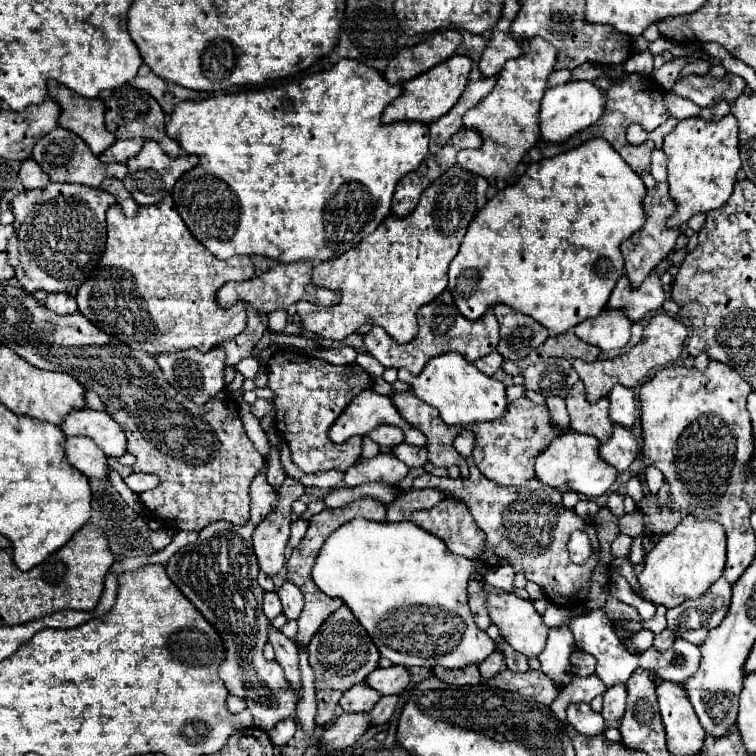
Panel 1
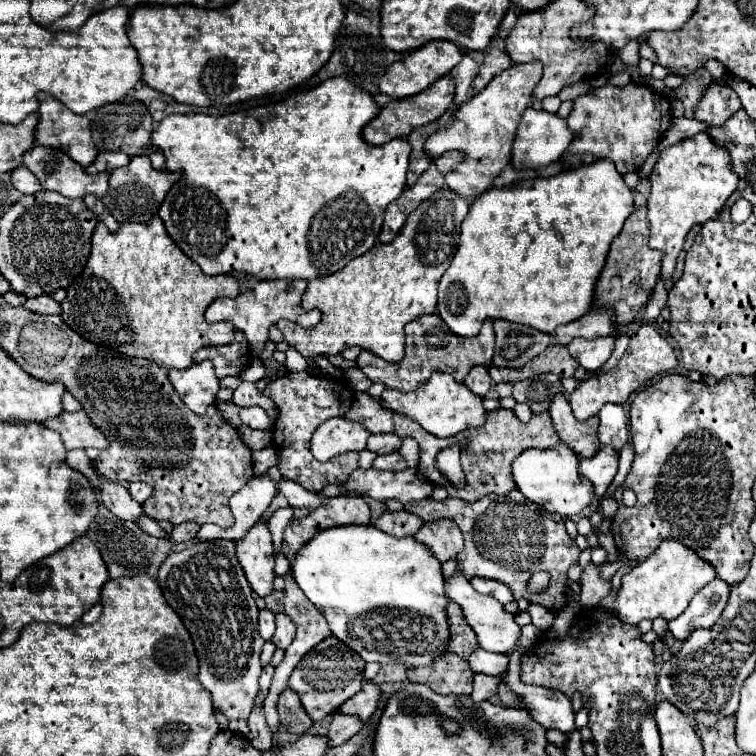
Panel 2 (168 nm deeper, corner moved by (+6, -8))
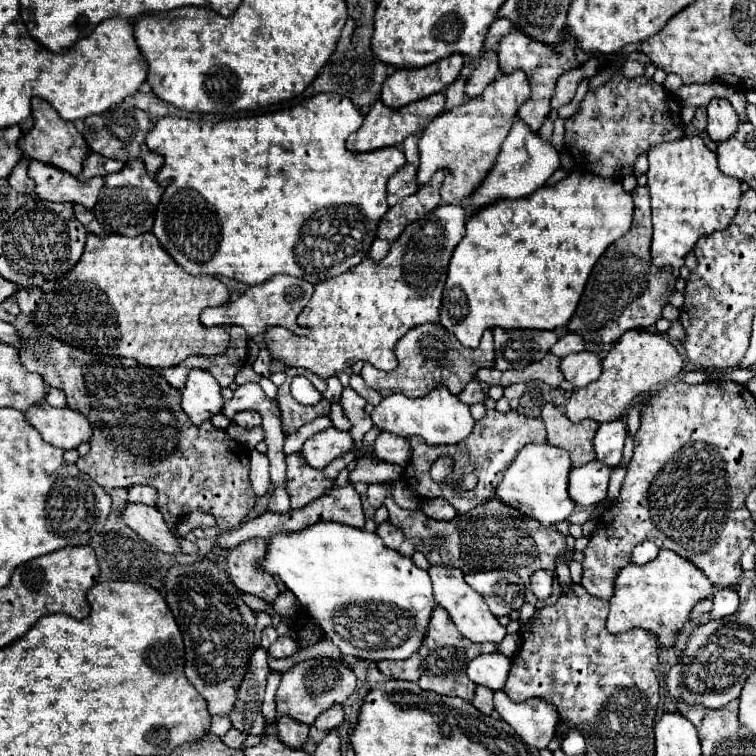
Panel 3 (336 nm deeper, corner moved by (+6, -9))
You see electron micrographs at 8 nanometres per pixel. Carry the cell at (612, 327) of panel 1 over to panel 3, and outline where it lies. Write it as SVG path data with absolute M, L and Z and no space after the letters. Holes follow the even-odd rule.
M580 351L580 353L572 353L572 355L564 357L560 363L560 369L562 369L564 377L570 383L574 383L574 387L584 387L600 377L602 359L598 357L598 353Z

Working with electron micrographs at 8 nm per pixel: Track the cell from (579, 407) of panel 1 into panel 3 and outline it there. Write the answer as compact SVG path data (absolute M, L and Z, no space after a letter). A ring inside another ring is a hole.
M548 403L542 409L542 419L548 429L548 443L566 449L572 459L572 467L580 467L596 457L594 453L594 433L598 423L584 419L582 423L572 423L556 405Z

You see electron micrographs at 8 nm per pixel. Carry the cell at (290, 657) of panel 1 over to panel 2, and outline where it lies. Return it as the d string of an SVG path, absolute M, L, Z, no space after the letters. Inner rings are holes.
M284 690L278 698L278 714L280 714L280 724L290 732L290 734L306 734L308 728L312 726L312 720L304 712L300 698L292 690Z

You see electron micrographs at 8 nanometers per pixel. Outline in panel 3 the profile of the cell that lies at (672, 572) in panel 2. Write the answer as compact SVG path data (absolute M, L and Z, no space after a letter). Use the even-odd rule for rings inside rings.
M660 549L658 557L646 565L626 565L620 569L616 583L614 583L614 595L610 599L610 613L606 619L606 627L610 633L624 633L634 627L642 627L646 631L652 631L660 637L662 649L674 645L676 633L682 629L682 625L688 621L688 613L704 597L710 597L714 593L714 585L704 577L692 561L668 551Z

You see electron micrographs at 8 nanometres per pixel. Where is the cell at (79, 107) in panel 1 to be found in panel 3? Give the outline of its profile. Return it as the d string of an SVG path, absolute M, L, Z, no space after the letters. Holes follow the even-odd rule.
M40 97L32 99L32 115L34 115L34 127L20 139L20 149L24 151L24 155L30 159L38 159L38 161L48 161L50 165L56 165L58 169L78 175L84 159L90 153L88 143L84 141L84 135L76 129L72 121L64 121L58 115L58 111Z

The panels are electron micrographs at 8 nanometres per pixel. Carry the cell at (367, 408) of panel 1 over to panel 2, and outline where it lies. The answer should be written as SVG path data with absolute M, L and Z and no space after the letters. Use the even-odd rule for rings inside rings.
M330 418L320 424L312 436L312 454L316 460L326 462L348 450L364 450L370 432L360 422L346 418Z

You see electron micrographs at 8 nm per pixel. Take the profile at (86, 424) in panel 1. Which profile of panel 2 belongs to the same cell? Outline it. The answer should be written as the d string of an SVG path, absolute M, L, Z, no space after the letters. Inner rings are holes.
M62 412L56 418L50 418L46 422L42 422L46 428L60 432L62 436L62 444L66 450L74 450L74 448L98 448L104 450L108 448L108 440L104 438L104 434L92 426L92 422L88 420L86 412Z

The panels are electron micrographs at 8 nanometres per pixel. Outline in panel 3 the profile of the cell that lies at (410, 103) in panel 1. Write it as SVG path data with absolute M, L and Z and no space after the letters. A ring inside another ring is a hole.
M434 93L430 97L424 97L420 101L414 101L410 105L404 105L400 109L392 109L386 107L382 101L376 101L370 109L370 113L366 115L362 127L352 133L346 139L346 147L350 151L356 153L364 153L364 151L374 151L374 149L382 149L382 147L392 147L392 145L400 145L408 135L422 131L438 113L444 111L444 103L446 103L446 95L444 93Z

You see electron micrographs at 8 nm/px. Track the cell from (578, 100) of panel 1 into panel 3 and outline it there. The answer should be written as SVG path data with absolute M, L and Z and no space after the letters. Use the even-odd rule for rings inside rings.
M516 117L506 141L502 143L502 151L496 159L496 165L492 167L492 171L488 173L480 189L476 189L476 193L470 197L468 205L476 211L486 203L490 205L492 201L498 201L500 197L524 197L528 193L534 193L546 183L546 179L558 167L560 167L560 161L558 161L556 147L550 141L544 141L538 131L532 131L522 119Z

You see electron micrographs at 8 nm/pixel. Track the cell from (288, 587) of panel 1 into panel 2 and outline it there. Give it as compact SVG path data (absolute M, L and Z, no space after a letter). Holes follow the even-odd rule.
M276 614L276 634L272 636L276 648L286 650L294 640L294 634L296 634L296 626L292 624L292 620L286 614Z

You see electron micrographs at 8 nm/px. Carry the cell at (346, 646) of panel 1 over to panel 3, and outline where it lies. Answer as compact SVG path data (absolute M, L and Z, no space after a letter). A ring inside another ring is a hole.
M316 657L300 661L282 675L282 683L276 691L276 719L282 715L290 715L296 721L312 725L322 711L326 711L332 705L344 703L356 691L356 683L358 679L354 671L340 659Z

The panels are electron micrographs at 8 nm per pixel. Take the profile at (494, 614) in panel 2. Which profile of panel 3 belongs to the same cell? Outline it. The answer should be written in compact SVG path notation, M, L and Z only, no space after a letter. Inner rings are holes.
M434 565L434 567L428 569L428 573L430 573L432 583L434 583L434 599L436 599L436 603L442 605L450 613L450 617L456 623L458 631L466 639L470 639L474 643L494 643L494 645L500 645L502 643L502 639L506 635L506 627L500 625L500 621L490 613L486 601L476 591L472 591L466 585L464 573L460 573L460 569Z

